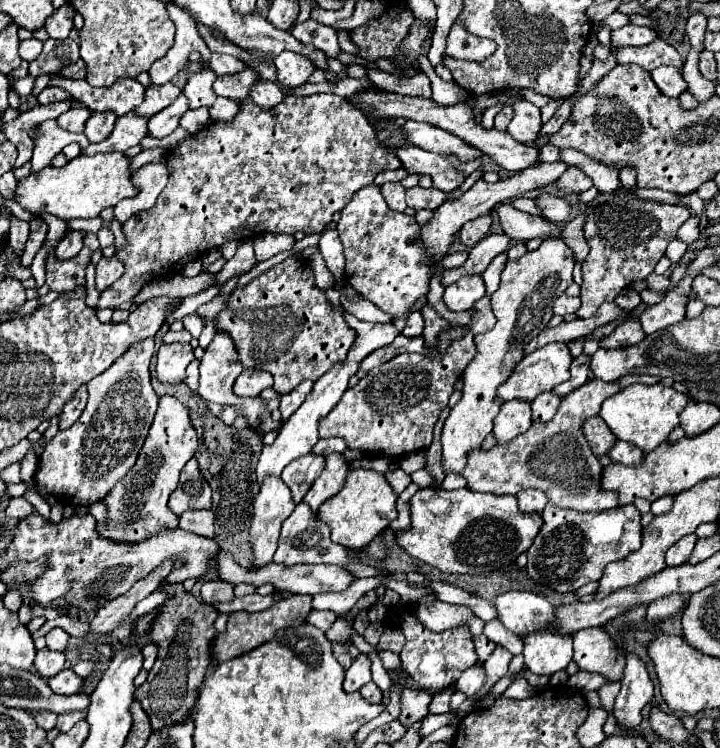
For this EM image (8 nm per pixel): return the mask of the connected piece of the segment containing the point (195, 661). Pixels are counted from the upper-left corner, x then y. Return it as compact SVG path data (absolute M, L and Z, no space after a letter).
M166 583L158 585L158 591L166 591L172 597L160 605L154 613L154 621L150 625L150 633L146 639L158 647L158 657L154 667L148 673L146 683L142 683L134 697L140 701L142 709L148 713L152 731L162 729L172 723L180 723L192 711L192 705L198 699L198 689L206 677L206 669L212 663L212 637L216 637L214 621L220 611L208 603L196 601L182 583Z

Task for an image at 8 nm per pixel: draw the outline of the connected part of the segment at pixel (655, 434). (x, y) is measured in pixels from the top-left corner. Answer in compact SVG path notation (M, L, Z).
M630 385L602 403L600 417L606 421L606 425L618 439L628 441L640 447L642 451L650 453L650 449L656 449L656 445L660 445L660 441L666 441L670 431L678 427L680 413L688 405L688 401L690 397L686 393L676 391L674 387Z

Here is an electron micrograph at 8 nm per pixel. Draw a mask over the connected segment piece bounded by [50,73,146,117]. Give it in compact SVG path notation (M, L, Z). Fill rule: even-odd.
M50 75L50 85L66 89L74 99L84 103L92 111L114 111L118 117L134 111L144 101L144 87L136 79L122 77L110 87L92 87L86 79Z

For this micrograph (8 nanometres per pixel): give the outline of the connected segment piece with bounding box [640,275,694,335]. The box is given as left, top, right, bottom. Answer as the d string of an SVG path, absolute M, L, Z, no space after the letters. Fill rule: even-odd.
M686 275L684 281L676 289L668 291L660 303L656 303L644 311L644 315L640 317L644 333L650 335L654 331L666 329L674 323L680 323L686 317L686 303L690 301L688 293L690 293L692 279L694 279L694 275Z

